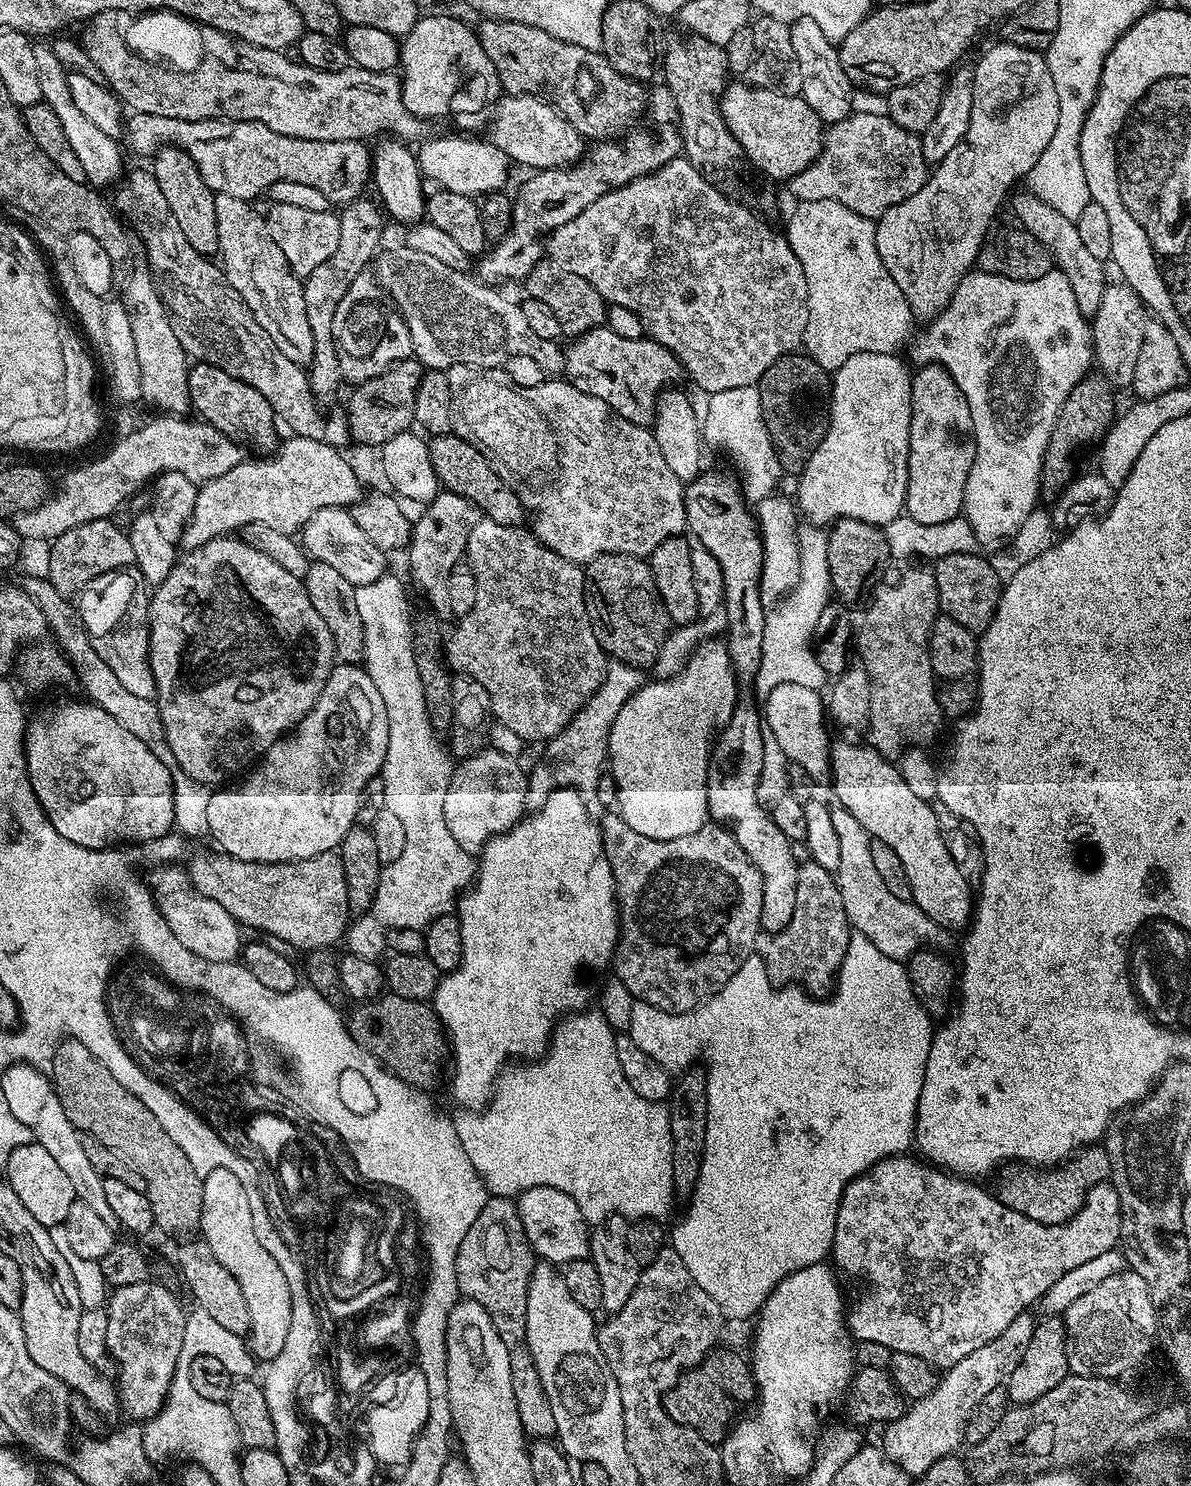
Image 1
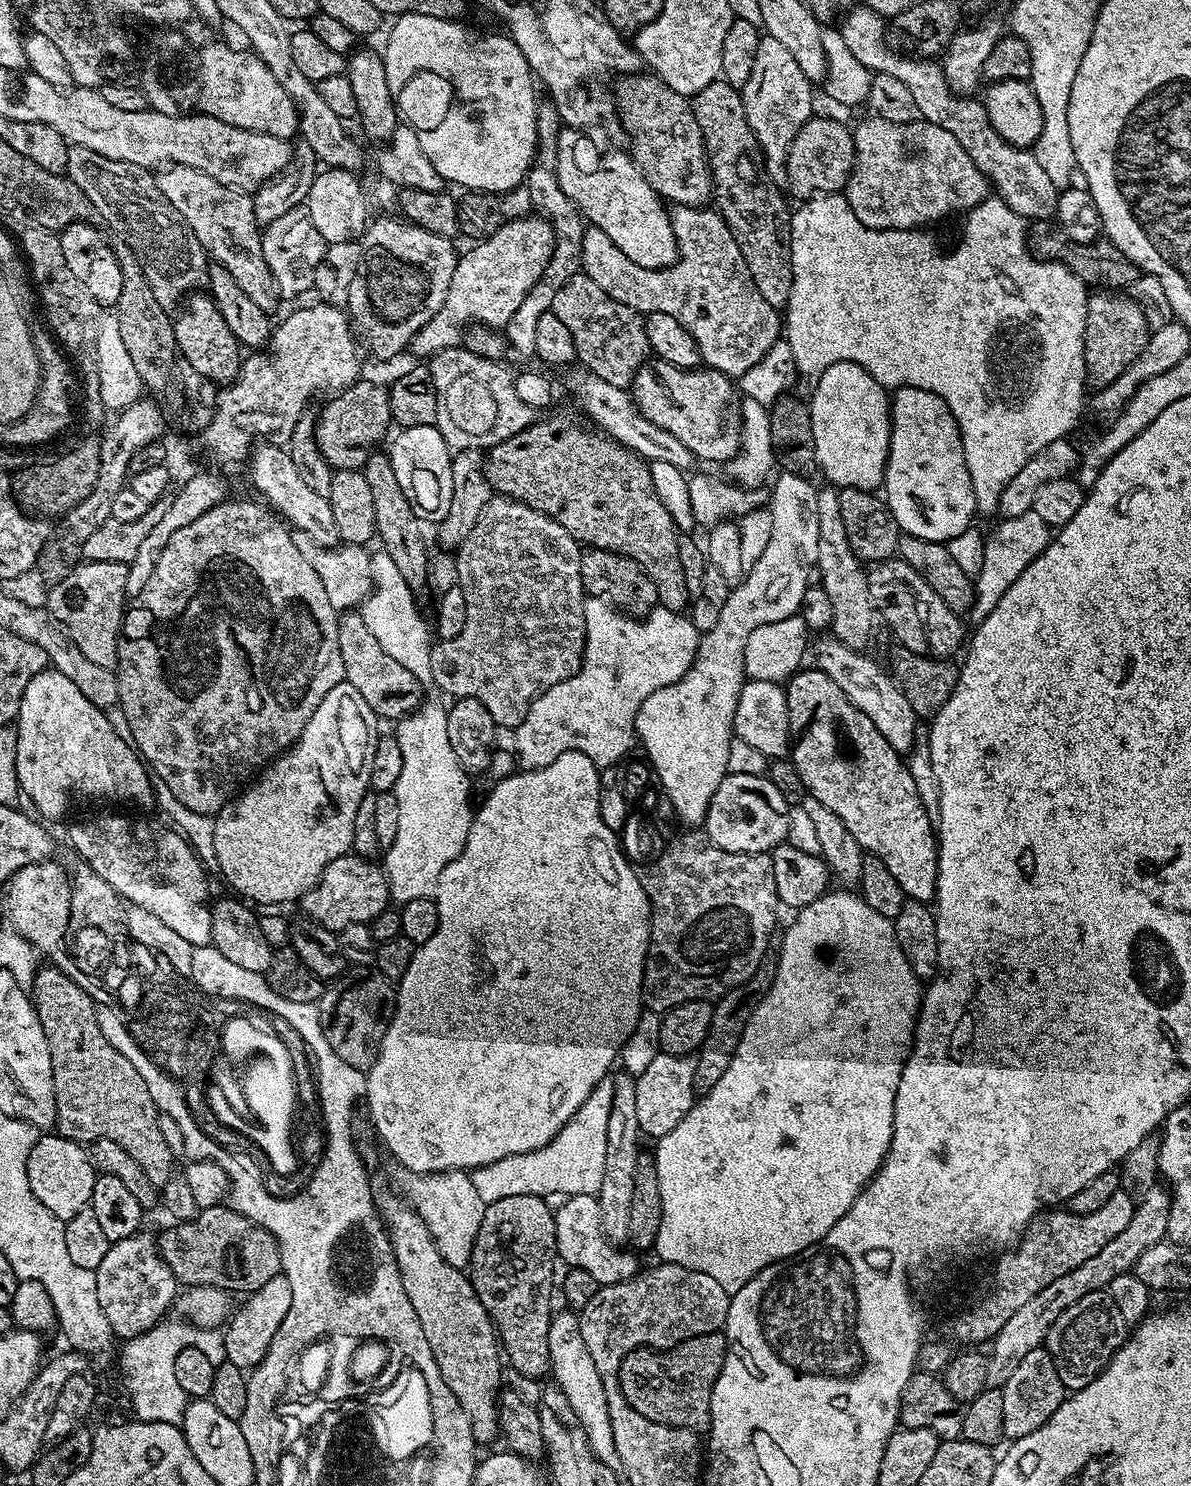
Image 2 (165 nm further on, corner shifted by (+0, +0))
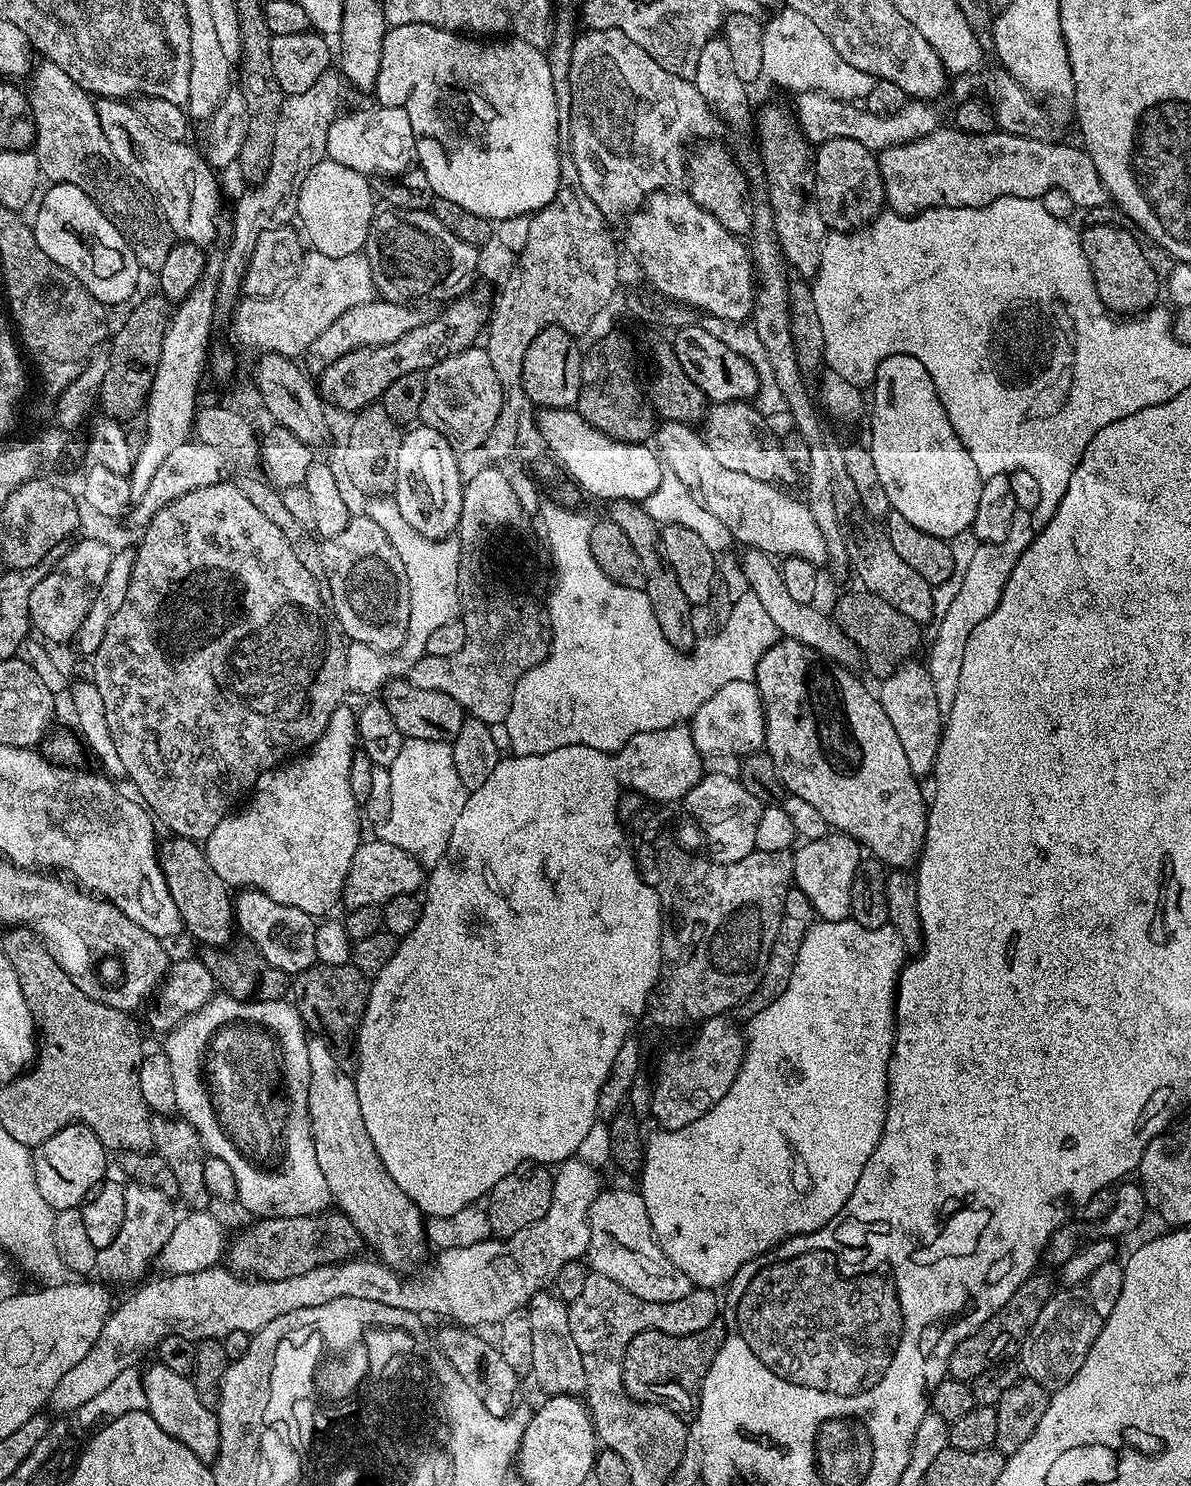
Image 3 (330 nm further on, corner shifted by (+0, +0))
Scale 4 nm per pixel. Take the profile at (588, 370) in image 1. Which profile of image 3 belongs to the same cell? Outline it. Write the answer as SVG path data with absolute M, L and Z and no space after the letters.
M731 400L730 402L722 402L721 404L713 403L711 407L705 411L704 419L702 421L702 435L706 442L706 446L710 446L710 451L714 454L714 458L718 458L718 462L722 462L722 466L727 466L729 470L735 470L737 474L746 474L749 478L758 478L767 484L776 484L779 482L781 485L789 486L788 484L792 484L798 479L797 470L794 466L790 466L790 458L786 458L786 450L782 450L782 446L780 445L780 436L777 435L777 433L772 433L772 428L768 424L770 423L763 413L751 403L743 400Z

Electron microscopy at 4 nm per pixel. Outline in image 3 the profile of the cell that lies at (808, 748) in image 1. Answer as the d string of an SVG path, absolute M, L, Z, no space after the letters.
M747 680L729 682L727 686L722 686L722 690L714 694L714 698L706 698L706 702L698 706L698 710L690 718L690 727L694 746L702 754L721 752L743 758L752 752L761 751L766 734L764 703L755 683Z

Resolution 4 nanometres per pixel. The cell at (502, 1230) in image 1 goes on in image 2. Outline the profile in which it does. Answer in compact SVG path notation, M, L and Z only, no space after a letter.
M514 1194L510 1198L498 1198L498 1202L487 1205L482 1214L482 1226L478 1226L478 1238L474 1238L474 1250L472 1251L472 1263L470 1265L470 1279L476 1297L482 1302L482 1306L488 1311L488 1316L496 1326L496 1334L499 1343L502 1345L503 1355L521 1372L524 1376L545 1376L550 1372L550 1322L554 1315L552 1308L552 1260L557 1259L556 1255L556 1214L551 1204L543 1196L534 1194Z

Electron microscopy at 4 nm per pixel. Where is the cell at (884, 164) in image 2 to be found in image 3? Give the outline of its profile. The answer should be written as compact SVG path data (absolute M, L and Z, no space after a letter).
M938 126L930 134L919 136L905 144L895 144L879 153L887 207L900 216L914 216L928 208L981 208L1003 196L1038 200L1044 197L1046 190L1055 188L1066 190L1066 194L1074 198L1077 209L1105 207L1110 197L1102 178L1098 178L1098 170L1090 154L1077 145L1075 148L1072 144L1052 143L1051 139L1035 140L999 130L971 136L955 126Z

